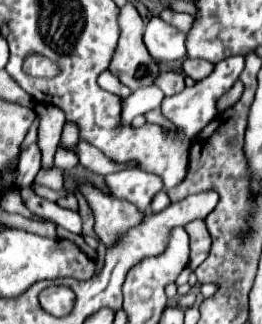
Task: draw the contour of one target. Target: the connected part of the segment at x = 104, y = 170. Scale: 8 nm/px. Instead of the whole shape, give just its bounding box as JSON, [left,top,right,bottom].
[78,143,130,175]

